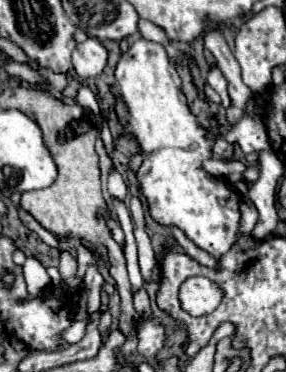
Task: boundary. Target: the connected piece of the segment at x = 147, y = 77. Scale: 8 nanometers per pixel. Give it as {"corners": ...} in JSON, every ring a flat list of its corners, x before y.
{"corners":[[137,40,129,46,129,50,119,58,115,68,115,80,119,84,119,92,129,108,129,126,137,136,141,146,143,164,137,172,137,180,141,184,141,192,147,198,149,212,153,220,165,226,179,226,199,248,205,248,213,258,221,258,239,236,239,194,225,184,221,178,213,178,201,170,201,162,211,156,211,148,215,138,207,138,207,130,201,128,195,116,189,112,181,78,175,66,169,62,169,56,161,44,149,40]]}

